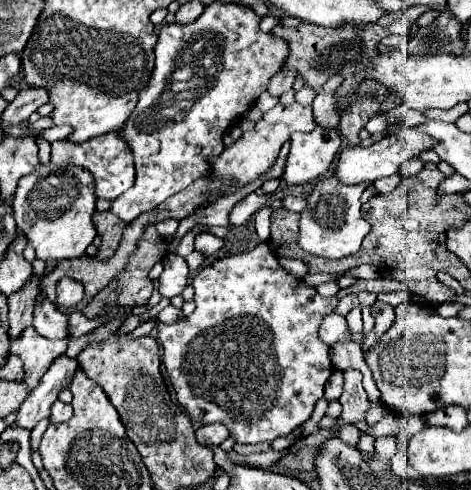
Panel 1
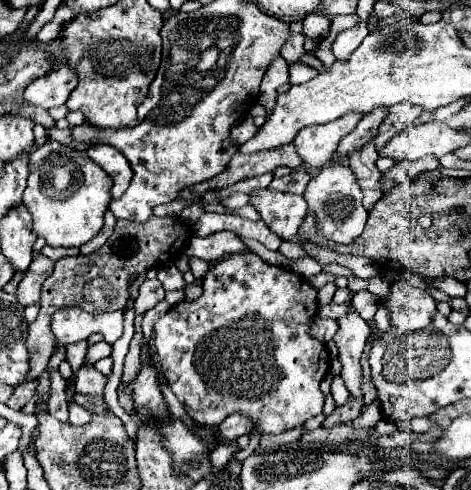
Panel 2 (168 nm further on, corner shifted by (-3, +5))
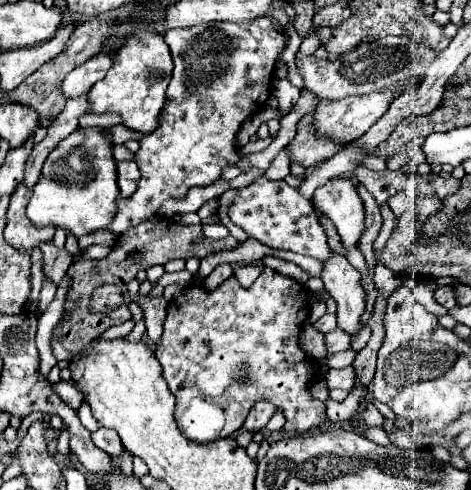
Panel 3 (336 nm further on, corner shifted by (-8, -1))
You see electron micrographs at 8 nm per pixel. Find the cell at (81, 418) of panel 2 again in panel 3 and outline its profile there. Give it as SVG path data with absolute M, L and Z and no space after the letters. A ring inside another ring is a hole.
M100 426L100 428L92 434L92 440L94 440L94 444L96 444L100 450L104 450L108 456L112 456L112 458L116 458L116 460L122 458L124 446L122 446L120 438L118 438L114 432L110 432L110 430L106 430L106 428Z

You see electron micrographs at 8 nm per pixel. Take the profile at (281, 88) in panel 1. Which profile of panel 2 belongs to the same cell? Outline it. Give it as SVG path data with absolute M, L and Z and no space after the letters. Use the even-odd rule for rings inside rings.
M291 34L291 38L281 48L281 56L287 60L287 64L301 64L303 54L305 54L303 34Z

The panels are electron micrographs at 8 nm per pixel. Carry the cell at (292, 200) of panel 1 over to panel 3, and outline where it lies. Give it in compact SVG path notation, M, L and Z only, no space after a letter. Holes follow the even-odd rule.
M260 176L252 184L240 188L236 198L228 206L228 218L250 238L256 238L270 248L292 250L316 260L326 260L330 256L326 242L328 238L318 222L318 216L314 214L312 202L306 200L296 188L288 186L284 180L270 180L266 176Z

